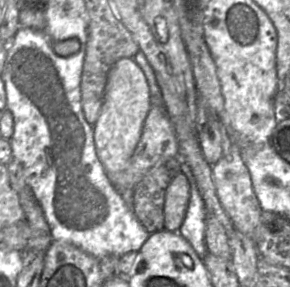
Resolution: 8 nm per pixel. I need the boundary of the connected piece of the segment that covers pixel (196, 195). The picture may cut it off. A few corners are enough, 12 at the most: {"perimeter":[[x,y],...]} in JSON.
{"perimeter":[[192,170],[190,183],[190,199],[179,233],[203,259],[208,215]]}

